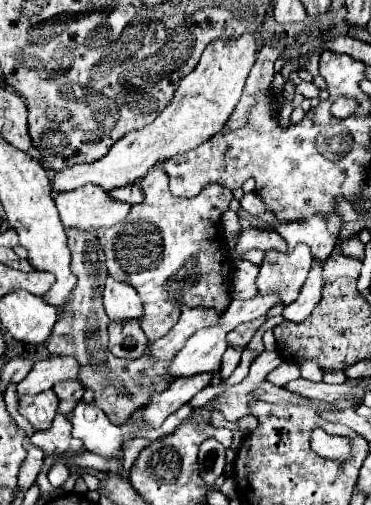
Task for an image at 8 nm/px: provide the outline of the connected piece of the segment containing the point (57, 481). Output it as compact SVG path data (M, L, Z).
M61 457L57 458L56 462L47 474L50 483L55 488L62 486L69 476L69 469L65 464L65 460Z

